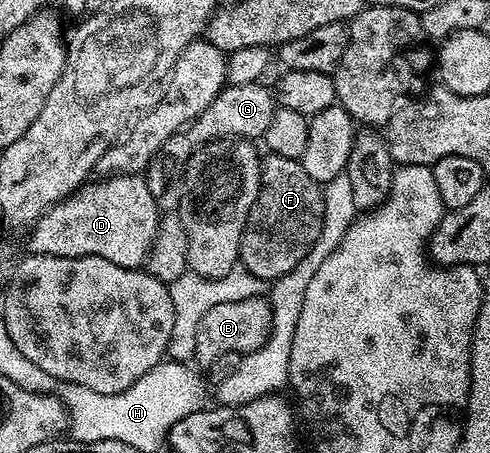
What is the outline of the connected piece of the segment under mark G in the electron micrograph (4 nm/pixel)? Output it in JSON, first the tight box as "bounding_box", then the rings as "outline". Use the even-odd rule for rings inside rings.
{"bounding_box":[161,81,276,162],"outline":[[[257,81],[243,85],[227,84],[220,95],[216,95],[216,99],[195,121],[191,121],[181,133],[166,141],[162,147],[161,156],[167,157],[170,161],[189,162],[192,154],[203,143],[209,143],[215,139],[261,138],[268,131],[268,123],[272,123],[272,115],[276,108],[276,93],[271,86],[270,89],[266,83]]]}

